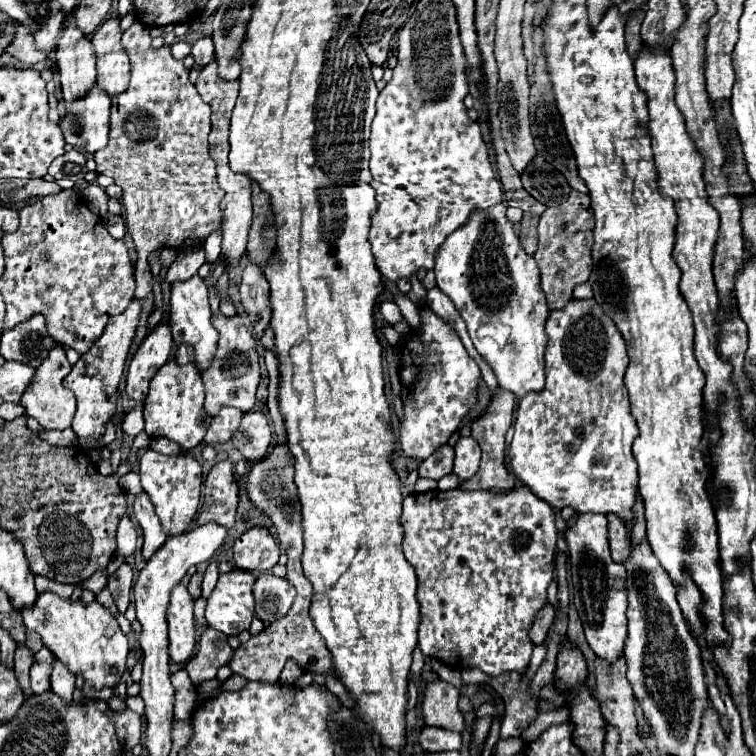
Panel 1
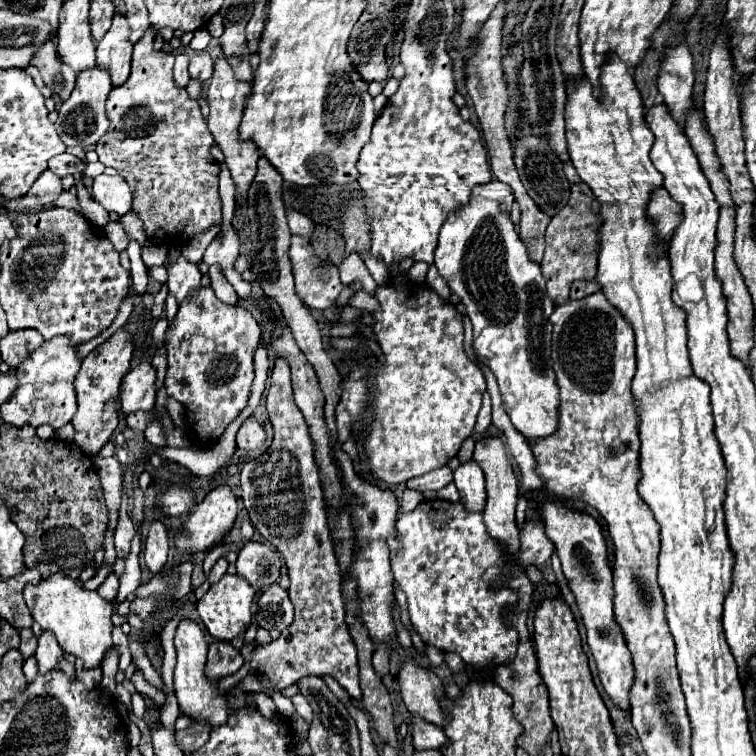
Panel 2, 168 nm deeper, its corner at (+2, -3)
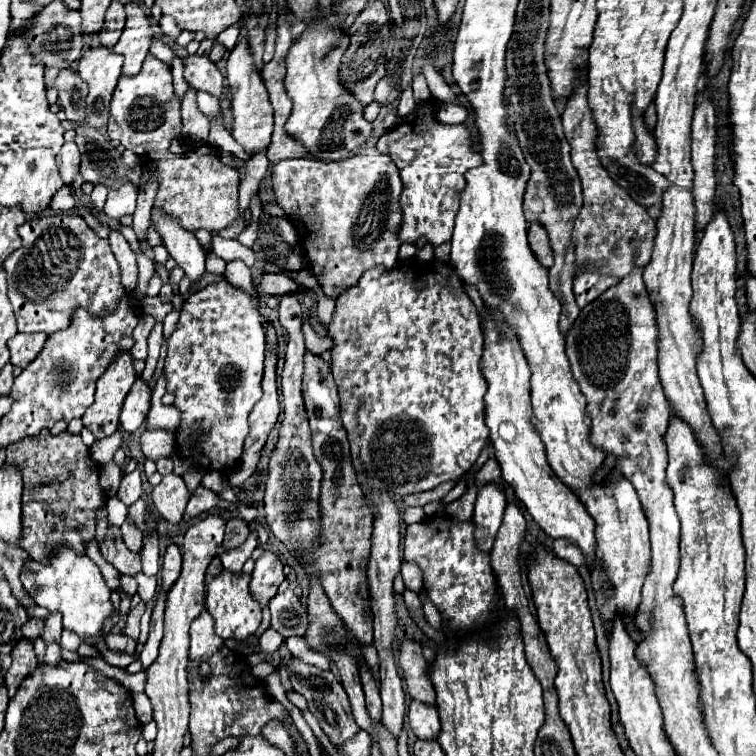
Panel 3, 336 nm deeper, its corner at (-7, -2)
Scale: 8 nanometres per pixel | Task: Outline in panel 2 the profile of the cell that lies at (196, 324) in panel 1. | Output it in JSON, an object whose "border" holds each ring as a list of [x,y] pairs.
{"border":[[[178,256],[176,260],[168,260],[168,288],[170,294],[176,296],[178,302],[182,302],[188,294],[200,288],[200,270],[198,264],[188,262],[184,256]]]}

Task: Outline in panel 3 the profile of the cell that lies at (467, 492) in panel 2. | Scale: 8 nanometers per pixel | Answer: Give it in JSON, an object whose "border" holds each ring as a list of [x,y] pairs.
{"border":[[[493,483],[481,485],[477,491],[477,501],[473,509],[475,539],[481,551],[491,551],[493,539],[501,525],[503,511],[505,511],[505,493]]]}

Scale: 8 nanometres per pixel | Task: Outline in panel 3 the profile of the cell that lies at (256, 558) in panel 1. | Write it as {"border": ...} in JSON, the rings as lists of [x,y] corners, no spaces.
{"border":[[[265,551],[255,561],[255,569],[251,573],[251,593],[253,593],[253,597],[261,605],[267,605],[269,599],[275,597],[277,587],[281,585],[283,579],[285,579],[285,573],[283,573],[281,559],[275,553]]]}

